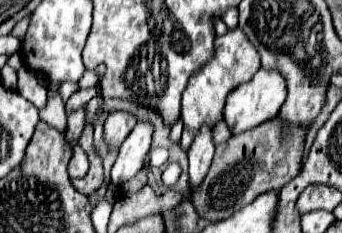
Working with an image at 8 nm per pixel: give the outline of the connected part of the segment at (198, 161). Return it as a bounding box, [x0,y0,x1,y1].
[187,125,213,189]

